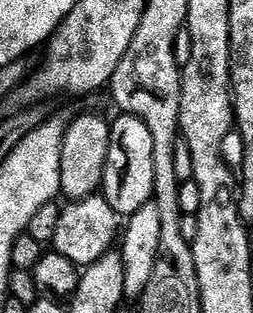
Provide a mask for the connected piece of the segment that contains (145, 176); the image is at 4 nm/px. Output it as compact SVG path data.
M124 113L116 118L116 121L110 122L111 142L109 155L105 159L101 193L115 208L120 218L129 219L137 211L141 211L141 207L153 200L155 196L153 135L146 123L139 117Z

